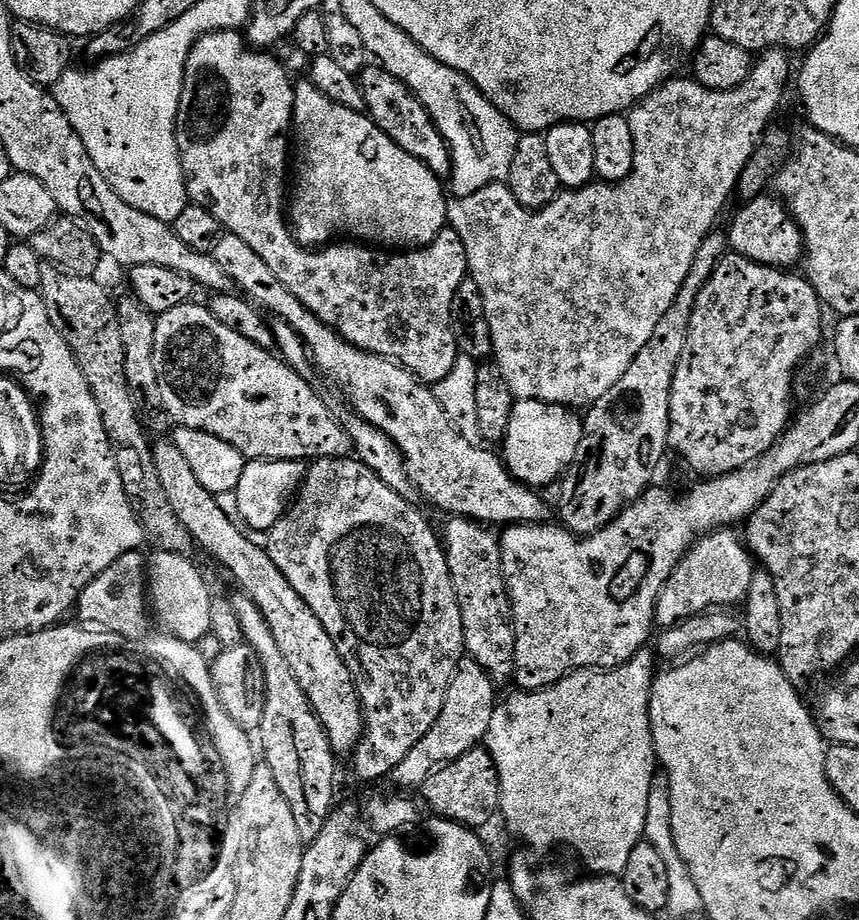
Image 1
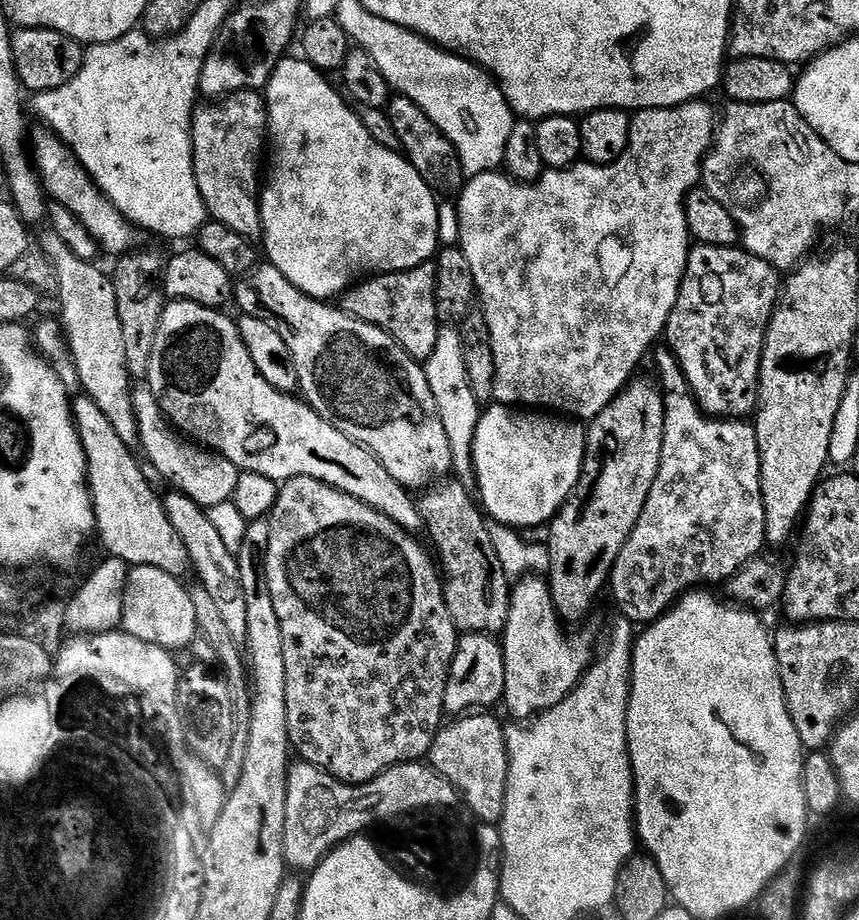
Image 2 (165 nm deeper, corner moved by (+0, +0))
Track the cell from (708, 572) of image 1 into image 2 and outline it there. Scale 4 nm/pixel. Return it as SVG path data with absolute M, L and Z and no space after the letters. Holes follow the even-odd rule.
M663 350L656 356L656 372L660 391L664 394L664 437L662 438L662 450L660 454L660 465L658 472L652 483L650 494L646 498L646 506L622 550L612 567L610 577L610 592L616 599L616 604L620 607L619 615L623 619L632 621L636 626L647 626L656 619L663 616L665 612L674 604L677 598L689 591L693 586L700 586L703 580L727 581L740 571L740 567L752 557L759 555L765 547L766 541L764 531L766 530L766 510L762 502L762 486L760 485L760 455L758 454L758 442L756 441L755 427L744 418L713 418L700 408L699 402L692 397L690 386L686 382L684 372L680 369L680 364L671 351Z

